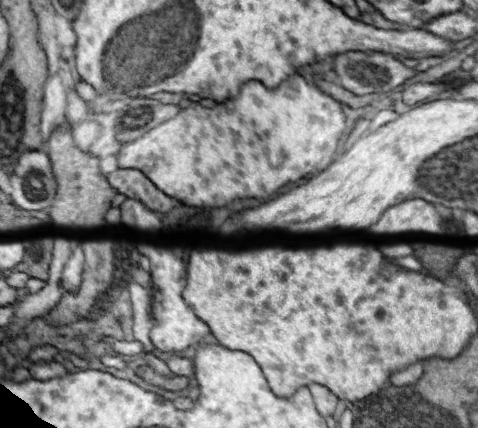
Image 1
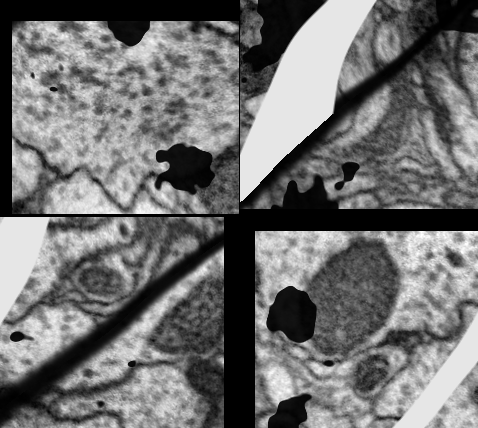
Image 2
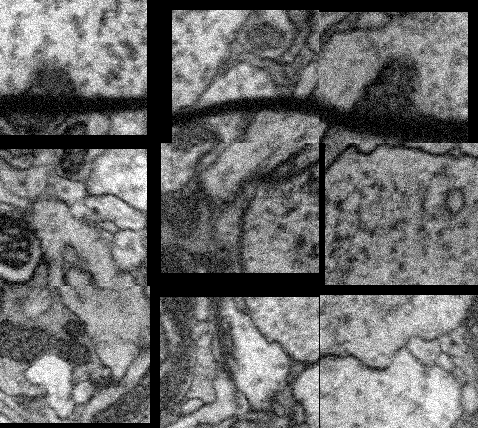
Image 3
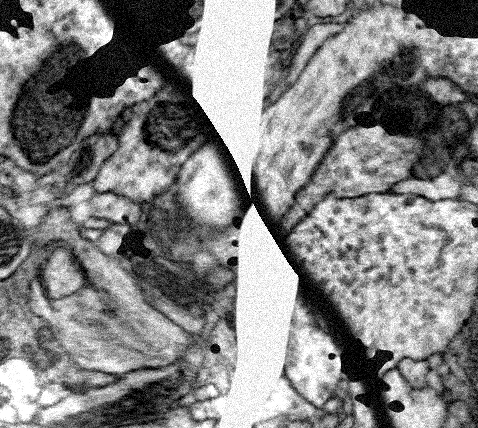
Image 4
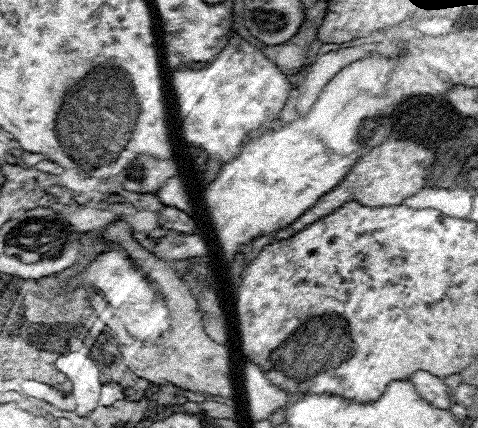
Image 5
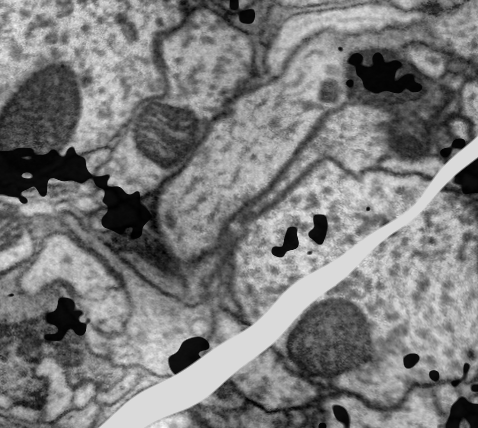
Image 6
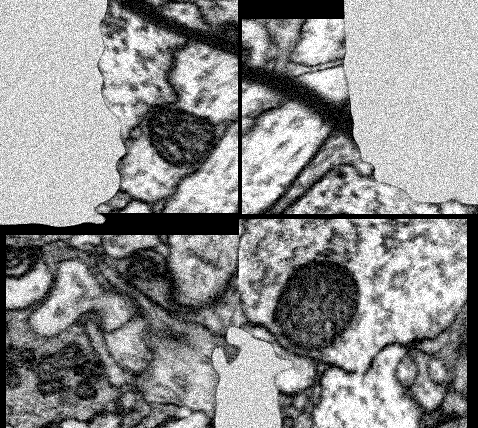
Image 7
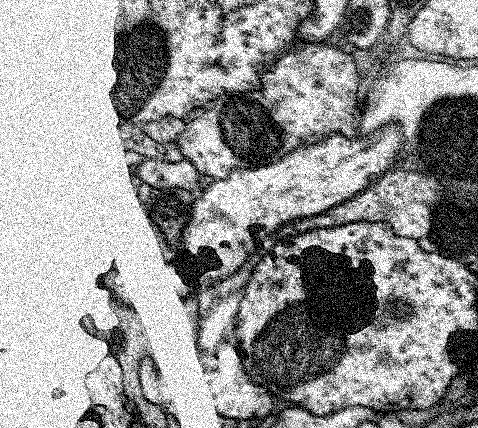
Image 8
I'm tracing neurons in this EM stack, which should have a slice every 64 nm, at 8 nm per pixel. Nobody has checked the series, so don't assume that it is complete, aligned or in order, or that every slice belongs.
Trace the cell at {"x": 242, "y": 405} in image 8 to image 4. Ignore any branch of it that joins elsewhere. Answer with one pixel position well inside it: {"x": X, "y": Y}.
{"x": 315, "y": 365}

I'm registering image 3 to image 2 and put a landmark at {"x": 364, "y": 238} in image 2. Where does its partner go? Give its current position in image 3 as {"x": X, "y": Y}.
{"x": 45, "y": 63}

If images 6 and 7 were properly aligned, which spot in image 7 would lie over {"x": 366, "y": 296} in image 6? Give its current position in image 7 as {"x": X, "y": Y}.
{"x": 356, "y": 259}

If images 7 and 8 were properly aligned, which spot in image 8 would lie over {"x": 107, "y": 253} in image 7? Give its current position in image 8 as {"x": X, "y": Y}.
{"x": 145, "y": 180}

